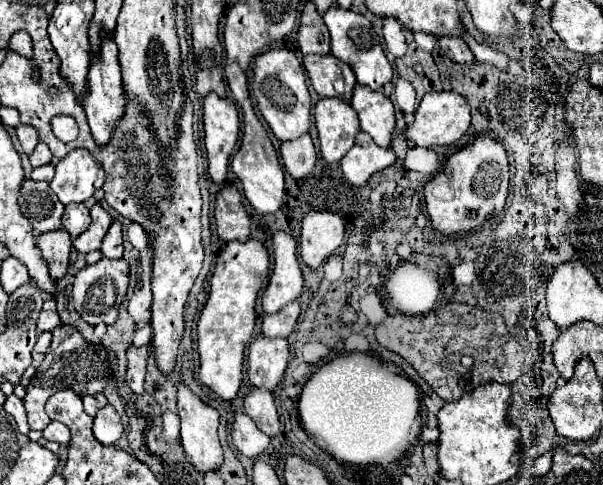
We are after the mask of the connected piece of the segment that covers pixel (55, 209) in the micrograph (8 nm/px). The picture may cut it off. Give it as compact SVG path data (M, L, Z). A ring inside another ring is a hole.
M26 179L20 193L20 209L30 219L36 237L46 231L60 229L64 205L56 199L48 183Z

